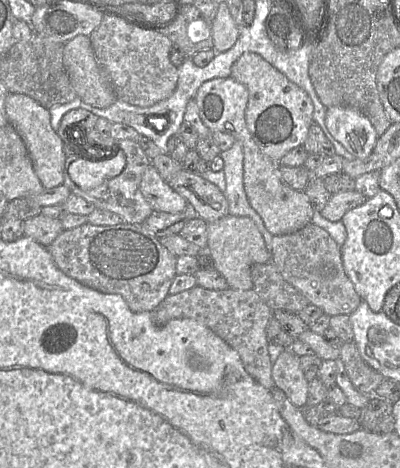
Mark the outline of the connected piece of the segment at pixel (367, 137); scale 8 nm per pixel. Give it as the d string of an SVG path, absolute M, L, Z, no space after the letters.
M353 107L327 108L325 124L331 135L356 159L367 158L380 137L370 120Z

